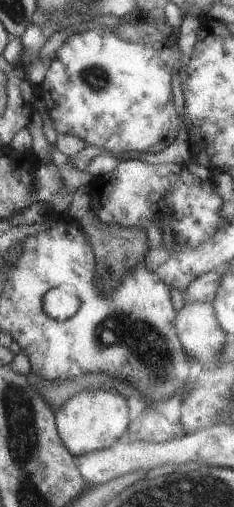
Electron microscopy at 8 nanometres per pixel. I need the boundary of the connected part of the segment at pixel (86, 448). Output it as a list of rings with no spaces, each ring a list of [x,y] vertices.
[[[83,389],[73,394],[54,412],[55,428],[61,444],[72,457],[109,448],[127,428],[127,400],[111,390]]]

